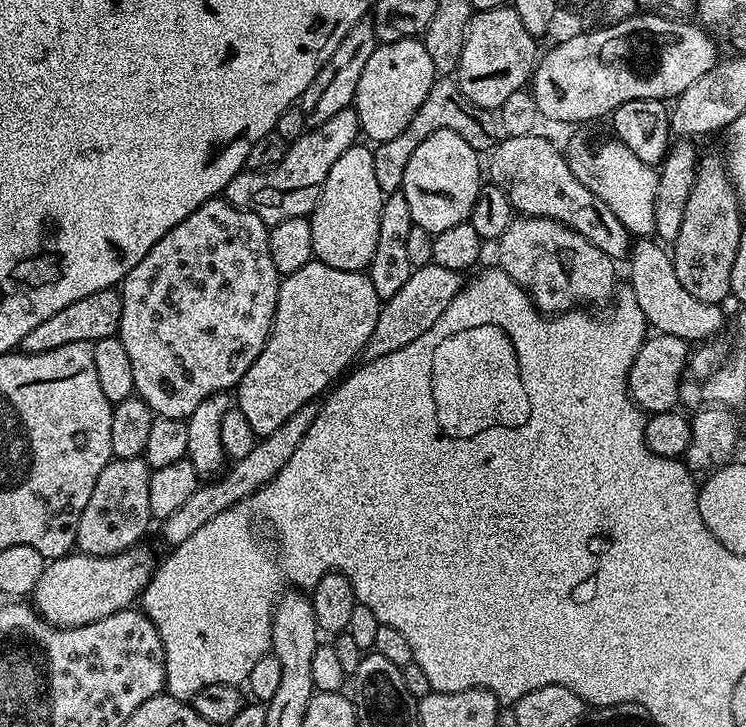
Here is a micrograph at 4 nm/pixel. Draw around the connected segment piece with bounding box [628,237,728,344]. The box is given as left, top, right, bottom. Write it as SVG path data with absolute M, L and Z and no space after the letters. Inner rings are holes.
M637 237L628 256L630 262L630 292L649 325L661 335L680 337L690 344L706 342L714 337L728 322L728 316L719 304L702 302L687 293L678 281L677 272L669 251L655 239ZM700 340L700 341L698 341Z

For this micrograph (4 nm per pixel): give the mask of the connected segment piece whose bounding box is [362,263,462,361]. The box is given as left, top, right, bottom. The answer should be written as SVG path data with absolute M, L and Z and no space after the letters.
M427 264L421 268L413 268L406 286L394 294L394 298L383 301L378 314L378 322L374 322L374 334L366 342L362 356L365 361L377 360L394 350L402 350L402 346L410 346L418 334L426 334L442 318L446 306L462 287L462 276L459 272L451 272L437 264Z

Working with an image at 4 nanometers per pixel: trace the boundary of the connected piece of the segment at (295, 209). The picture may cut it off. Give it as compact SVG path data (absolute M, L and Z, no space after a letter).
M351 107L343 108L334 118L316 128L308 128L299 138L291 141L288 152L267 170L242 170L224 187L222 196L234 206L251 208L266 225L286 222L286 218L308 216L320 201L320 190L330 174L330 166L346 154L361 139L358 114Z

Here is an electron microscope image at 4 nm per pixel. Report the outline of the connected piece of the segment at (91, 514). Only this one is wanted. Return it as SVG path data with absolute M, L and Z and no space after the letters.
M143 456L136 458L122 458L121 460L113 458L102 470L102 474L98 474L98 478L94 482L94 494L90 494L90 502L86 502L86 510L82 510L82 518L78 522L78 530L76 531L76 548L86 556L113 556L119 552L127 552L135 549L136 544L143 536L144 531L148 528L148 523L153 523L154 517L150 510L150 478L152 477L153 469L149 468L148 463L144 461Z

